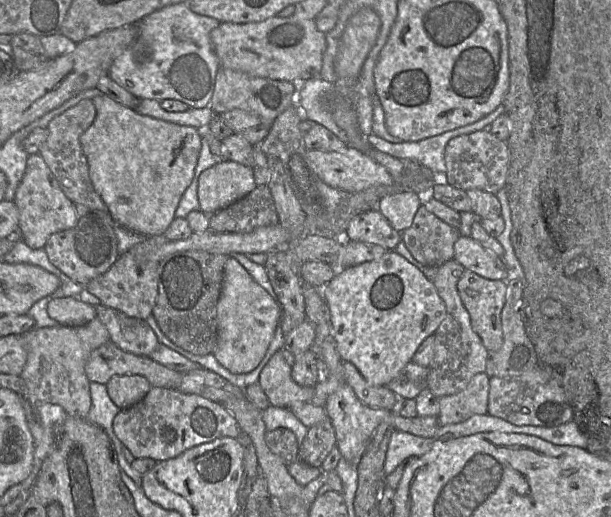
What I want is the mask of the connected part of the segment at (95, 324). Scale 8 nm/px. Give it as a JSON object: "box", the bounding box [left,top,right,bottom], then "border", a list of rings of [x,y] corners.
{"box":[19,317,111,419],"border":[[[95,317],[79,327],[34,327],[19,336],[21,344],[27,351],[27,361],[20,377],[28,394],[38,403],[57,404],[68,415],[86,419],[92,400],[85,365],[93,350],[111,341],[104,324]]]}

